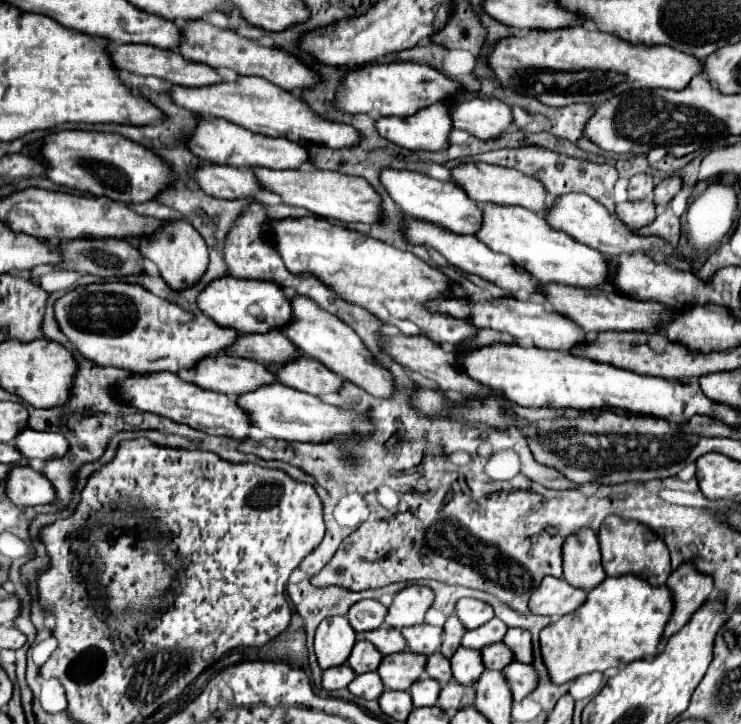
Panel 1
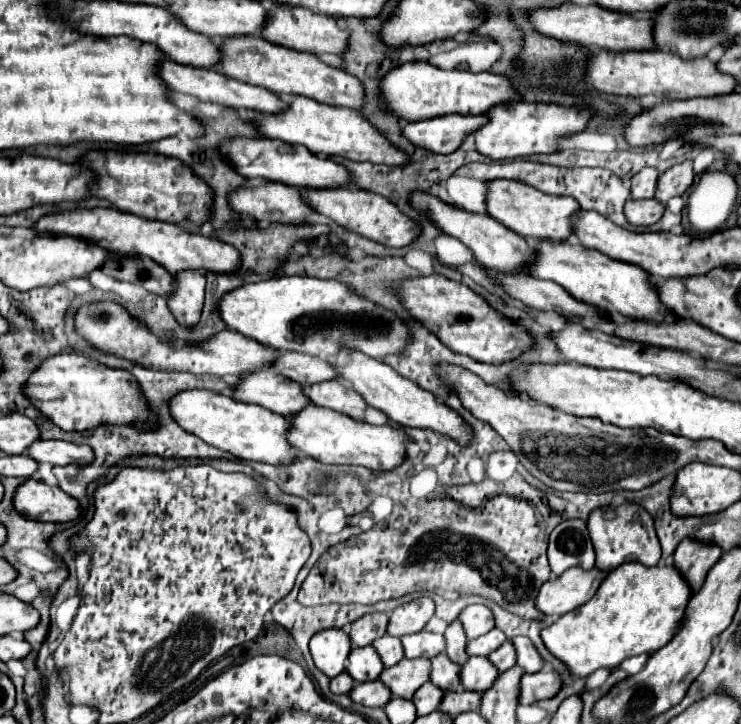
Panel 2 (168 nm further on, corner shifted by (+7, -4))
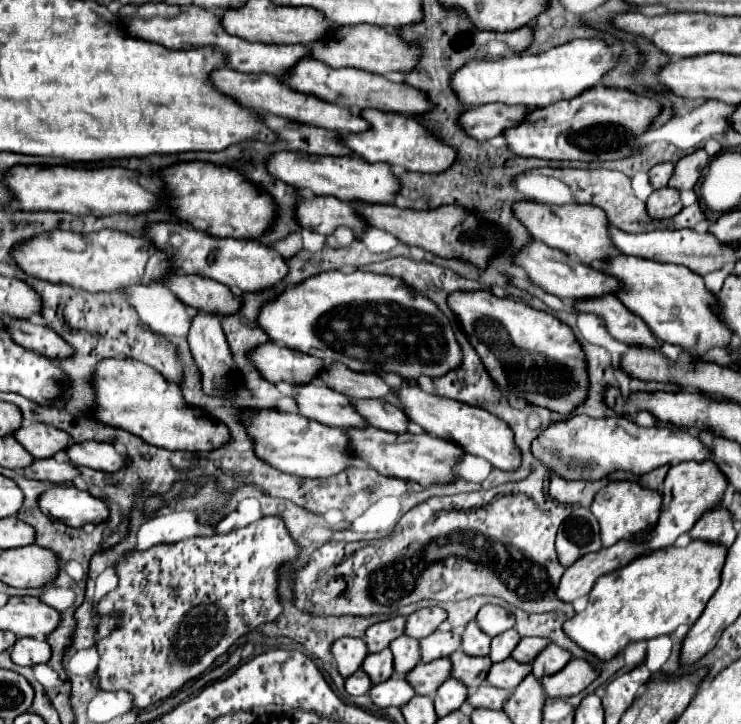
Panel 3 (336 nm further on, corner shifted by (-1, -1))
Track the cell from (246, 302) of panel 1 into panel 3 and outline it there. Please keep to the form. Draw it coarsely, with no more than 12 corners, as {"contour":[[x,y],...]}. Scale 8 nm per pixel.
{"contour":[[324,272],[256,320],[272,342],[414,380],[458,368],[400,278]]}

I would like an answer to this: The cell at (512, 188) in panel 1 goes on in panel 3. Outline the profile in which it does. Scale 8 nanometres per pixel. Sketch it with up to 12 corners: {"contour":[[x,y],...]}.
{"contour":[[512,204],[532,238],[582,264],[608,258],[608,218],[588,204]]}

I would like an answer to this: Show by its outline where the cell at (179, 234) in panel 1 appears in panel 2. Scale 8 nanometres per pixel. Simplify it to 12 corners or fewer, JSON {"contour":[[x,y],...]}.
{"contour":[[178,273],[168,307],[194,327],[204,307],[204,273]]}

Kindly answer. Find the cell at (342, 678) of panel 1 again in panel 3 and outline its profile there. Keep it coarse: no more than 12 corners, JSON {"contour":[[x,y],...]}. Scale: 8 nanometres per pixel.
{"contour":[[364,670],[346,678],[346,692],[362,696],[370,690]]}

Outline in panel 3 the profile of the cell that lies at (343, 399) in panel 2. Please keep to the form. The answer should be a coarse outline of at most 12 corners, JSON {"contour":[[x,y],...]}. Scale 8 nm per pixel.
{"contour":[[350,400],[364,424],[406,432],[406,414],[388,400]]}

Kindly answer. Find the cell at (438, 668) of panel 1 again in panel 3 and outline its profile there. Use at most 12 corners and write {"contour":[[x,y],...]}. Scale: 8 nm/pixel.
{"contour":[[452,654],[450,676],[464,682],[470,694],[486,680],[488,656]]}

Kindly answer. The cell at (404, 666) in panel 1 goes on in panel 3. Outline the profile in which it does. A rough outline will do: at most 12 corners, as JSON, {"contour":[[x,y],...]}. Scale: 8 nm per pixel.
{"contour":[[450,658],[420,662],[406,674],[416,694],[434,696]]}

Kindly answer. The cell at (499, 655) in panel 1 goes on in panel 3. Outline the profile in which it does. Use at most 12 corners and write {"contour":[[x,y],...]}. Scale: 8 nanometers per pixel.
{"contour":[[522,638],[512,650],[518,662],[532,662],[546,638]]}

